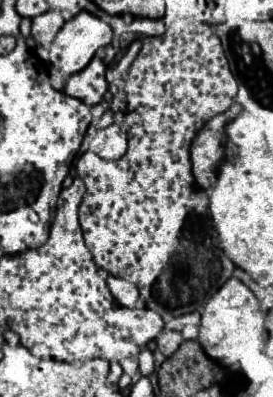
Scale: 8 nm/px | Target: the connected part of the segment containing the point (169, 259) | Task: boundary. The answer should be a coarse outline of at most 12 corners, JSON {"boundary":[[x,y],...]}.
{"boundary":[[210,25],[144,39],[126,155],[76,163],[100,269],[160,315],[232,277],[188,149],[238,83]]}

